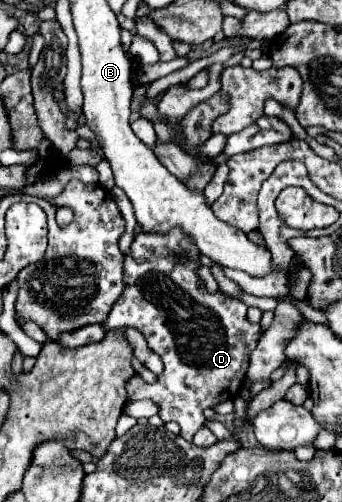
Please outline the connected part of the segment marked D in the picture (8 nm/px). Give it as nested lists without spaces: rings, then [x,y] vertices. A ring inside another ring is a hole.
[[[173,229],[167,235],[157,233],[139,233],[131,243],[129,253],[123,257],[123,279],[137,279],[137,283],[125,283],[119,299],[111,307],[111,313],[103,319],[103,329],[119,329],[119,327],[133,327],[141,331],[149,343],[149,347],[161,355],[165,369],[157,377],[155,383],[147,383],[135,375],[127,383],[129,401],[131,399],[153,399],[159,405],[159,417],[167,421],[177,421],[181,425],[181,437],[191,441],[193,435],[203,427],[205,417],[203,411],[207,407],[215,407],[227,399],[235,399],[237,391],[243,385],[243,377],[249,367],[249,355],[259,341],[259,325],[247,321],[247,305],[239,299],[227,297],[221,291],[209,293],[203,291],[201,277],[197,269],[201,267],[199,253],[189,247],[189,239],[183,235],[181,229]],[[179,257],[187,257],[185,263]]]

